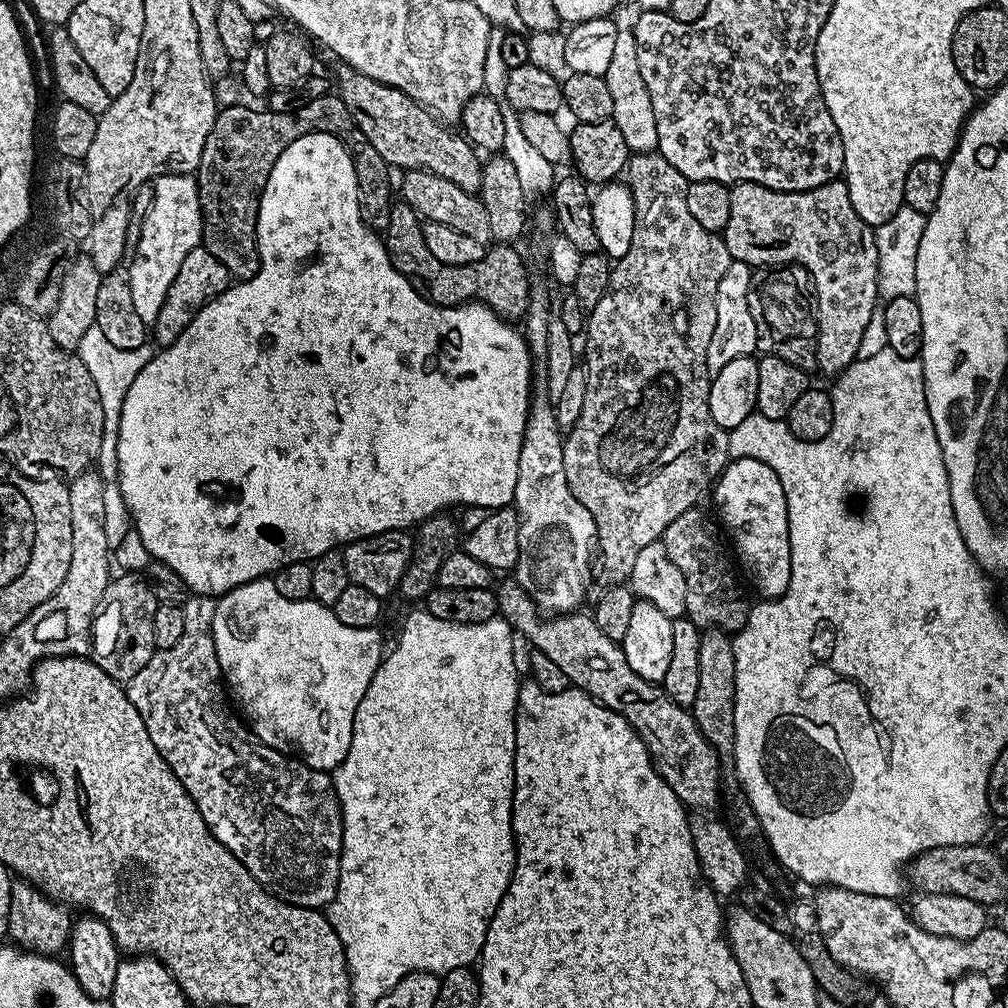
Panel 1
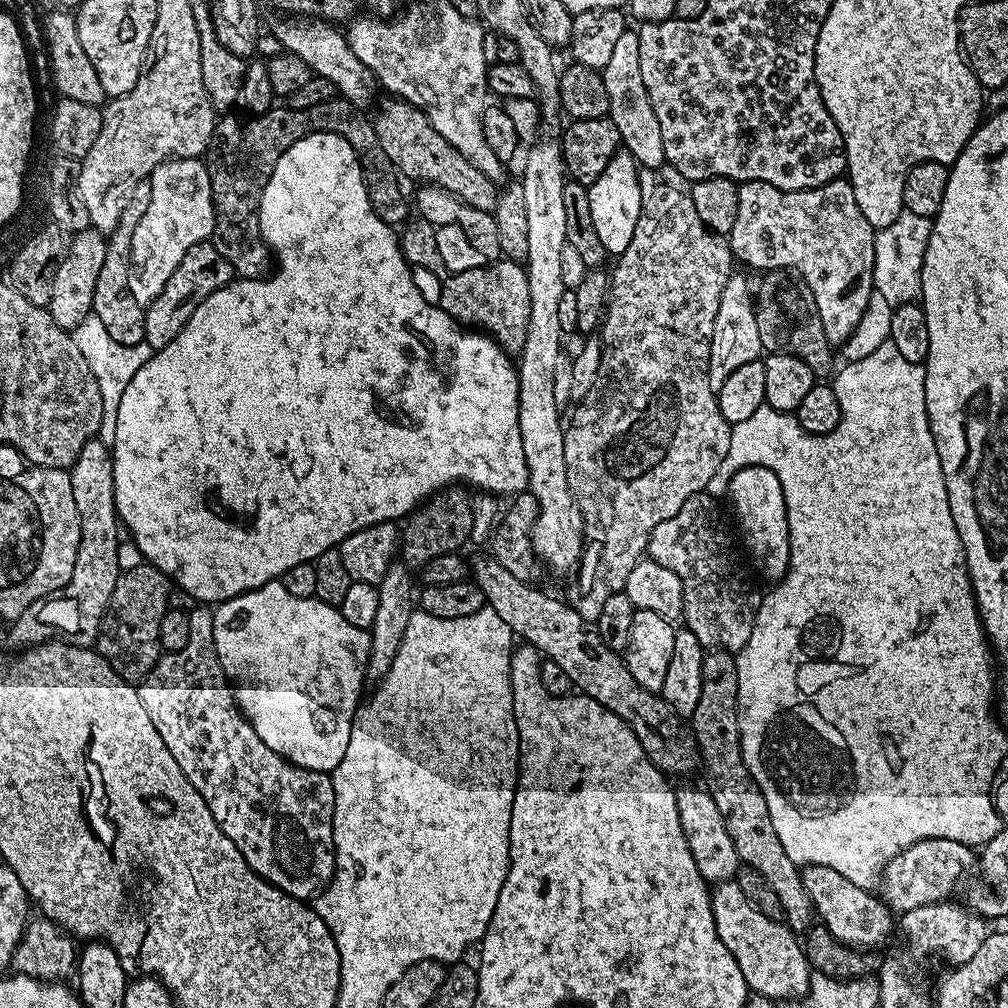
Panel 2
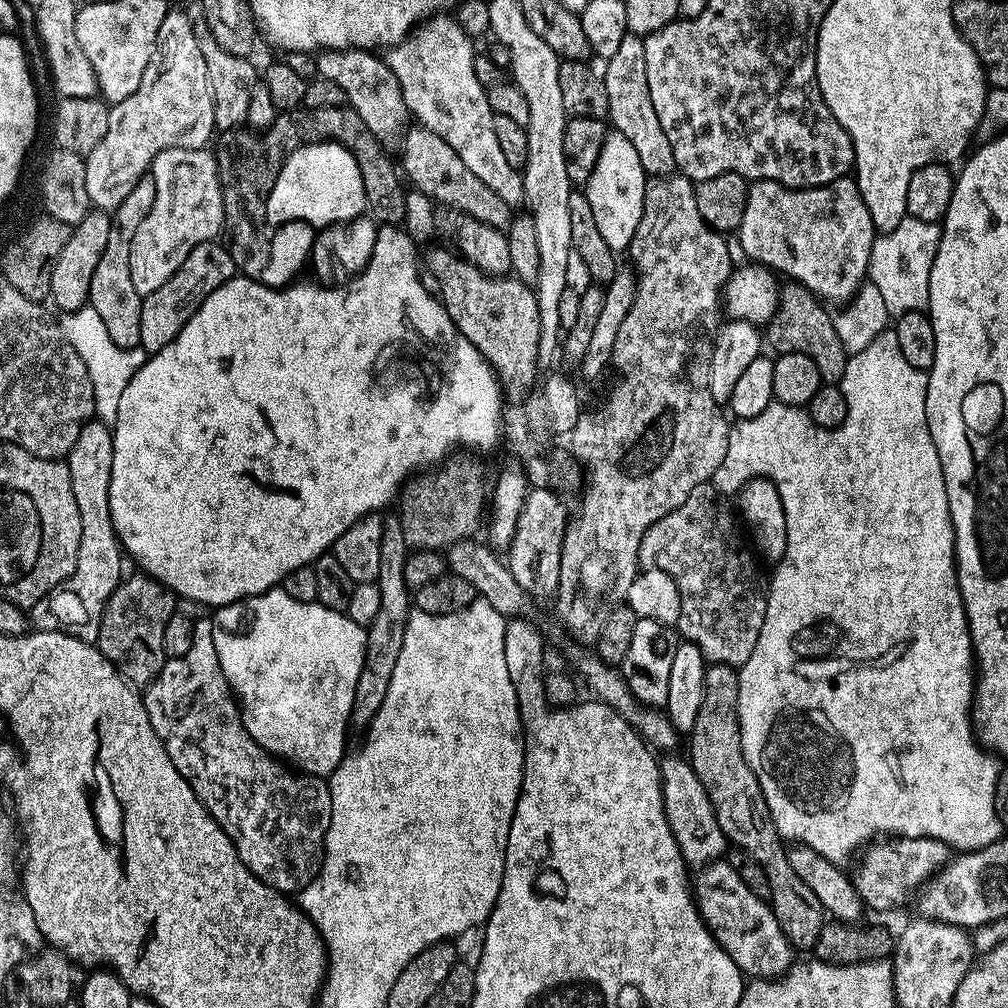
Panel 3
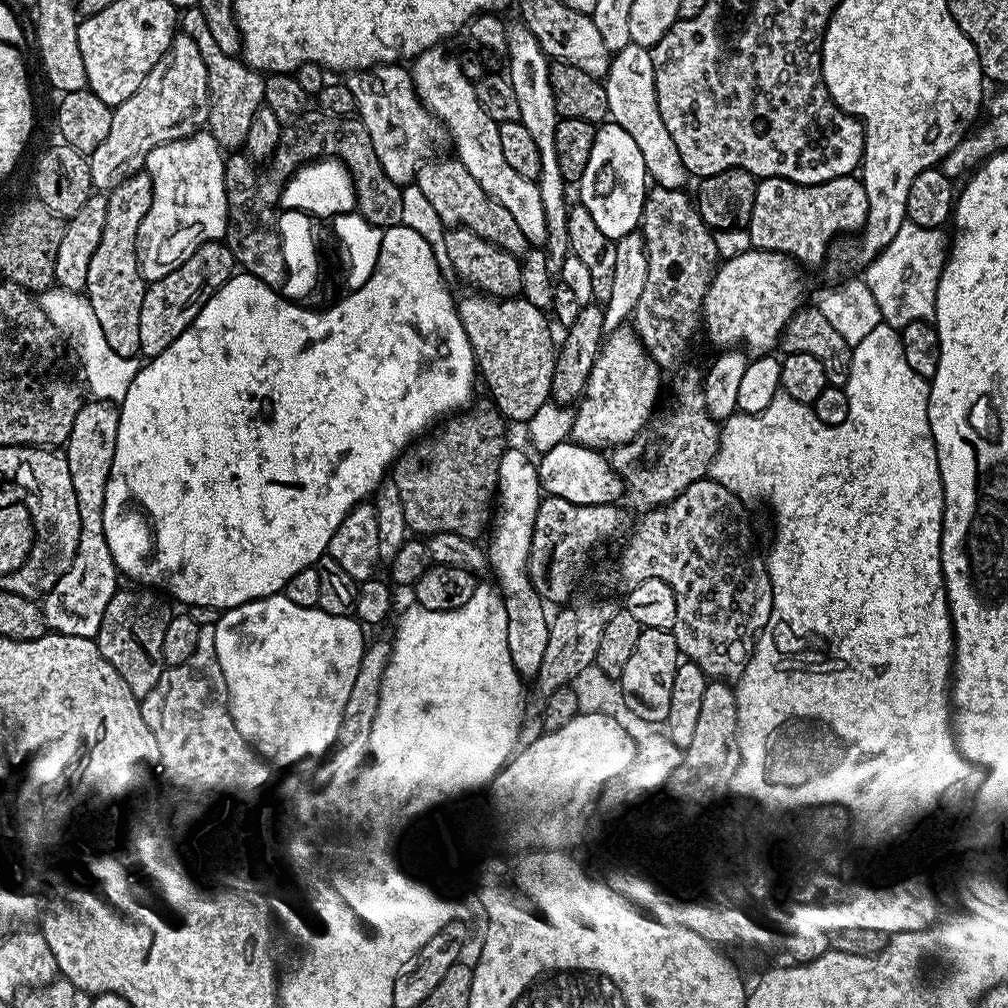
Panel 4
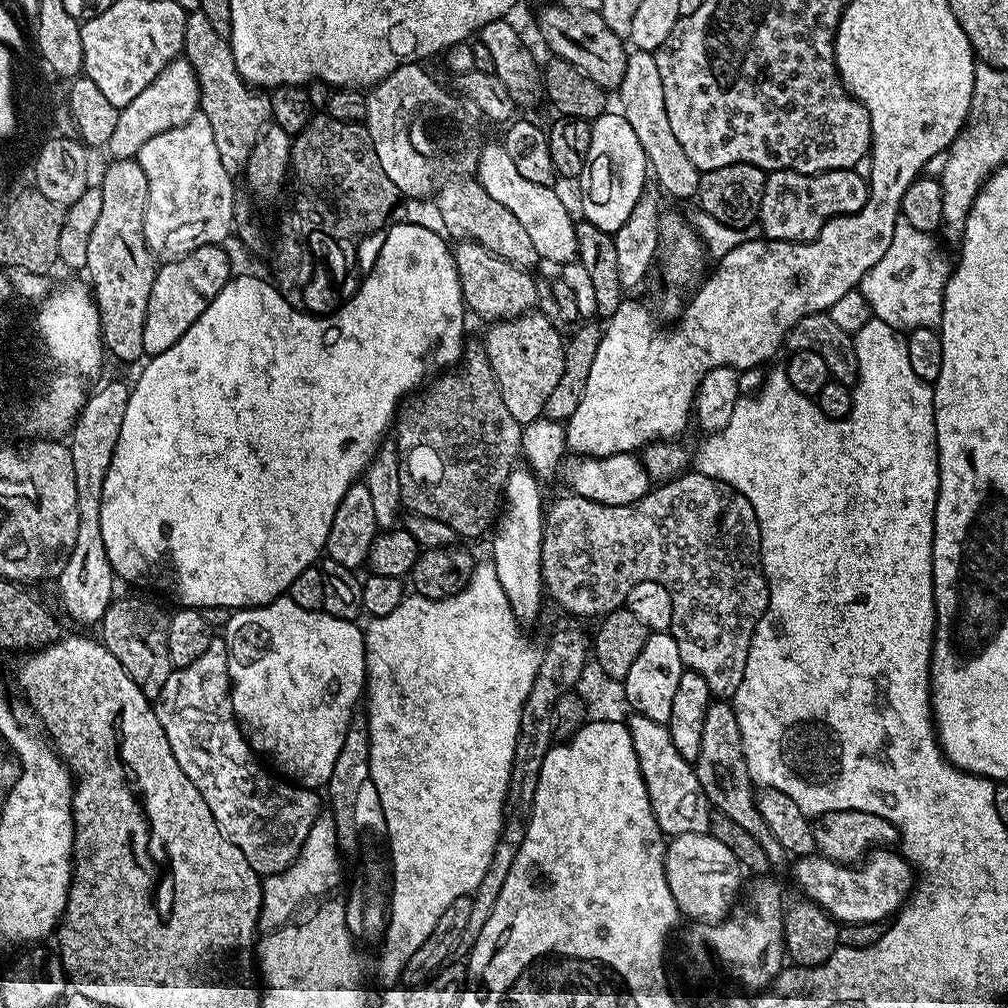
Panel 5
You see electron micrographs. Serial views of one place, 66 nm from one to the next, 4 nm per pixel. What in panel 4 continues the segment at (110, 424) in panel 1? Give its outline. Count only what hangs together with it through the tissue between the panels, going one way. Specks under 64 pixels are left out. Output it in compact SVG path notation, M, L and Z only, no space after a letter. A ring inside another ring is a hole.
M53 284L46 291L37 293L36 301L57 331L63 335L68 334L79 344L80 360L91 392L89 395L93 399L105 400L108 403L119 404L123 401L142 367L141 361L137 357L125 358L107 345L106 336L98 318L95 317L94 308L90 306L87 295Z

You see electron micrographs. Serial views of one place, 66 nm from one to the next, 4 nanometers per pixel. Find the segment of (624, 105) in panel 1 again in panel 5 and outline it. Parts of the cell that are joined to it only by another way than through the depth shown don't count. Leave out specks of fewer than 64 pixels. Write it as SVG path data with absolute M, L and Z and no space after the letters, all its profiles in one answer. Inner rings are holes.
M629 51L626 62L626 74L622 78L618 95L624 100L636 100L633 108L623 109L626 122L638 134L638 142L642 142L642 150L648 159L651 175L660 183L659 191L665 196L673 196L676 200L692 200L698 190L701 171L686 158L686 150L674 138L674 130L670 130L670 118L666 118L666 98L662 94L662 78L658 74L658 62L650 52Z

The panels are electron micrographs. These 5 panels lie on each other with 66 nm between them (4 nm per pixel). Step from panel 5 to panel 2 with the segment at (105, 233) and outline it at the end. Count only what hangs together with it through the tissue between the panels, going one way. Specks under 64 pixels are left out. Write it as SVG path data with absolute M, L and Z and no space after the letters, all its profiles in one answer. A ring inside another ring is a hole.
M150 179L139 180L127 193L126 210L122 210L118 226L107 239L105 262L94 289L91 315L97 316L106 326L110 337L123 347L133 347L136 343L144 342L145 305L139 304L130 290L130 246L134 242L134 229L138 227L142 214L146 214L146 206L150 206Z

